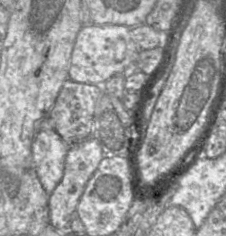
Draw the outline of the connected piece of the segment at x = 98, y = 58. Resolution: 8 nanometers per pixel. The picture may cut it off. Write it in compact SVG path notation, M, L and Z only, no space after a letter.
M86 24L77 34L71 54L68 79L77 83L103 85L108 79L117 75L126 76L139 71L136 60L141 49L131 36L130 28L121 25Z

